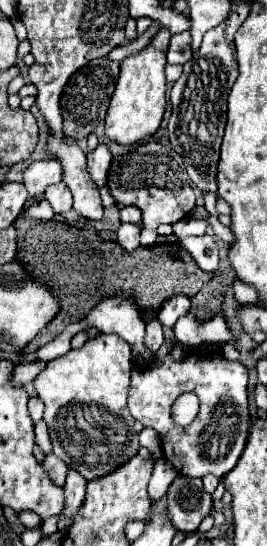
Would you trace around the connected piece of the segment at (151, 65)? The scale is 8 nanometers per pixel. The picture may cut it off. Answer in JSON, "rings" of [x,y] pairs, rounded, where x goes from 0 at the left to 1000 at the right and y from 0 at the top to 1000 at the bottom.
{"rings":[[[603,48],[603,55],[566,70],[566,77],[513,99],[476,103],[453,114],[453,128],[438,139],[438,161],[416,176],[408,205],[393,216],[393,245],[461,264],[491,267],[498,260],[521,260],[551,249],[573,249],[610,220],[618,209],[618,165],[625,165],[625,147],[618,147],[618,117],[625,117],[625,88],[633,88],[640,59],[633,51]]]}

